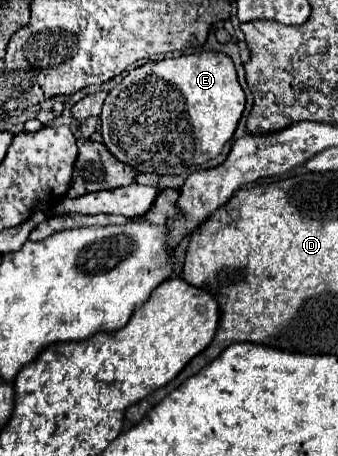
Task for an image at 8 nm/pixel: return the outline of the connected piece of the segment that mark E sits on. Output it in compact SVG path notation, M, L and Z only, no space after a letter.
M215 51L179 55L135 67L109 91L101 113L101 135L107 149L139 173L179 175L219 155L223 145L233 137L243 109L245 93L237 81L231 57Z

